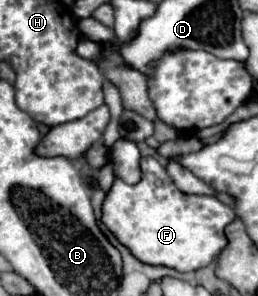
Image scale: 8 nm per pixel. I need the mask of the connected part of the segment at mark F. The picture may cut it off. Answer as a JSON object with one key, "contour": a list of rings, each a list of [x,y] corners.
{"contour":[[[144,156],[140,160],[142,178],[138,184],[126,184],[122,178],[116,178],[112,188],[106,192],[102,202],[102,222],[116,236],[120,244],[124,244],[140,262],[150,266],[168,266],[178,272],[194,272],[198,268],[208,266],[220,250],[226,246],[224,226],[234,220],[234,210],[222,204],[214,196],[190,196],[176,188],[166,168],[152,156]]]}

